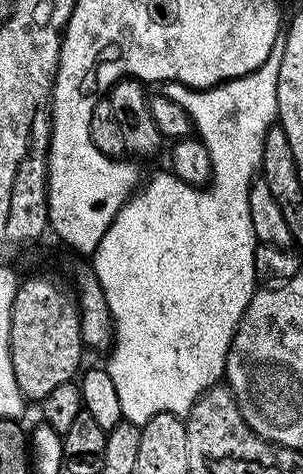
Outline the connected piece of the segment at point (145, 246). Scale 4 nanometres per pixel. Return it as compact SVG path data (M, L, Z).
M263 69L258 71L252 71L249 75L242 75L242 77L240 77L239 79L229 79L226 83L219 83L215 87L205 87L202 89L192 89L186 87L186 85L183 83L176 83L174 81L167 81L162 84L162 94L171 101L175 102L177 105L179 105L181 109L183 109L188 117L191 119L194 134L197 136L198 141L200 143L203 143L205 149L208 150L209 161L212 163L212 171L209 186L206 189L204 189L202 186L191 186L187 183L183 183L182 180L175 178L172 174L164 173L164 175L157 176L156 179L153 180L147 188L145 188L146 186L144 186L142 189L136 190L134 194L132 194L131 198L128 199L126 203L124 203L123 207L117 213L117 217L109 225L109 229L105 233L105 237L101 237L101 241L99 242L99 244L97 245L97 249L95 250L93 256L95 276L97 277L97 281L101 285L101 289L105 293L105 301L109 301L109 309L111 310L111 316L113 317L113 321L115 322L115 342L109 351L109 356L111 355L111 360L109 360L108 363L105 363L105 375L106 378L113 381L113 389L117 389L119 415L122 416L122 418L126 420L126 422L142 425L149 422L153 417L157 417L157 413L173 413L174 415L180 417L186 416L187 412L190 411L191 406L194 405L199 399L199 396L202 395L208 387L216 386L216 384L218 384L220 380L224 378L225 368L227 366L227 354L229 353L229 349L231 348L231 338L235 336L235 330L237 329L237 325L241 321L241 317L245 313L245 309L249 305L249 301L252 297L254 297L257 290L257 280L255 277L255 253L257 250L257 240L254 235L253 220L250 217L249 195L251 185L253 182L255 182L257 178L257 172L260 170L263 161L263 144L266 139L267 130L272 126L273 120L276 118L277 115L277 104L275 101L275 98L277 97L277 89L275 88L275 80L276 76L272 74L272 72L270 75L270 73L267 72L267 69Z

